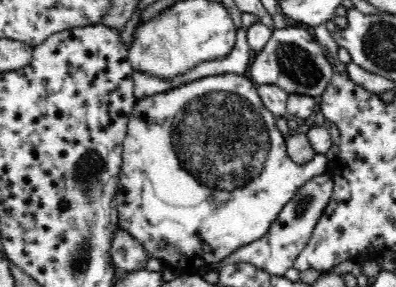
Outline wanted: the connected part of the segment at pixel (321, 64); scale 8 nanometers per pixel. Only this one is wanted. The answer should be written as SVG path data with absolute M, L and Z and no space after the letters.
M290 23L284 28L274 30L267 45L254 54L248 71L257 87L275 84L288 94L317 98L326 90L335 70L315 36L305 28Z

